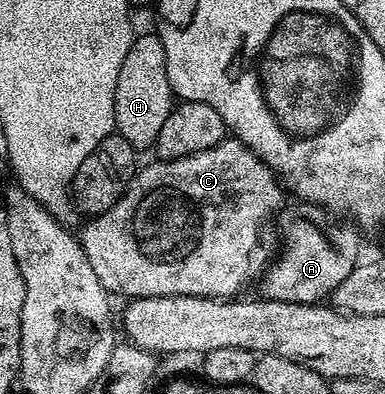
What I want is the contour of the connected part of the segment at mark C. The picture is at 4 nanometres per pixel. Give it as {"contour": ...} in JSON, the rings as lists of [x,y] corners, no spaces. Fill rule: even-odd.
{"contour":[[[227,136],[219,144],[207,148],[203,152],[195,152],[191,156],[171,158],[168,160],[153,160],[150,166],[142,165],[137,173],[129,181],[129,187],[123,192],[123,196],[109,210],[90,217],[85,226],[85,231],[80,231],[79,241],[87,260],[91,260],[91,268],[95,268],[95,276],[99,276],[99,284],[109,291],[110,295],[126,294],[126,299],[134,298],[178,298],[179,296],[191,296],[192,298],[220,298],[232,299],[257,273],[261,270],[261,229],[269,222],[269,217],[284,204],[287,199],[273,169],[255,152],[248,150],[238,138]]]}

